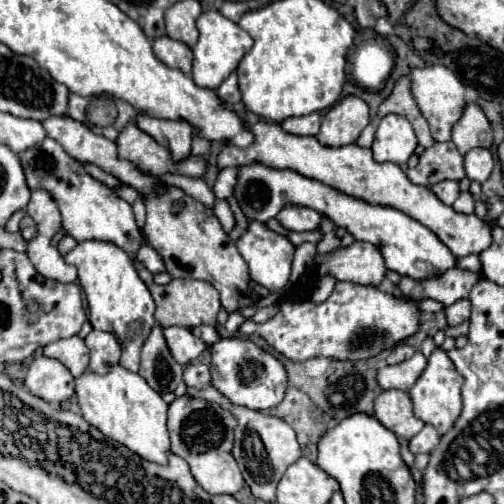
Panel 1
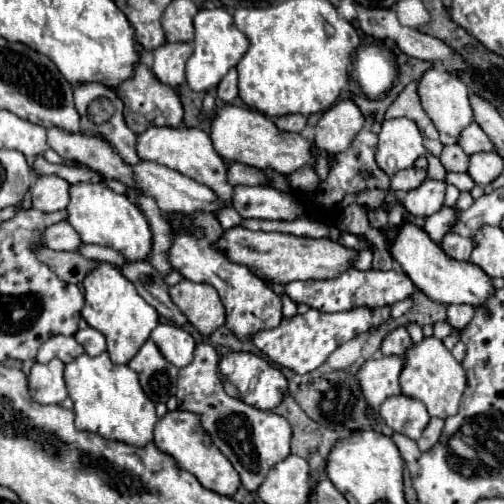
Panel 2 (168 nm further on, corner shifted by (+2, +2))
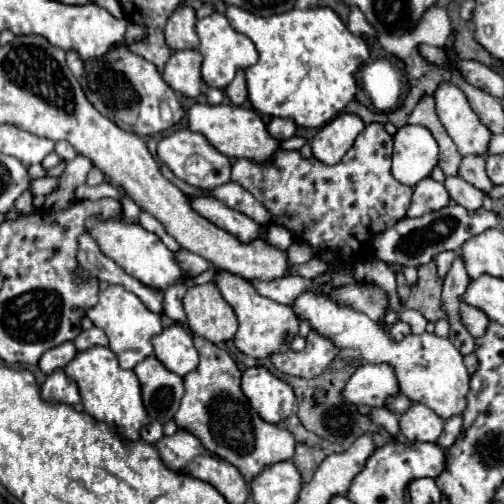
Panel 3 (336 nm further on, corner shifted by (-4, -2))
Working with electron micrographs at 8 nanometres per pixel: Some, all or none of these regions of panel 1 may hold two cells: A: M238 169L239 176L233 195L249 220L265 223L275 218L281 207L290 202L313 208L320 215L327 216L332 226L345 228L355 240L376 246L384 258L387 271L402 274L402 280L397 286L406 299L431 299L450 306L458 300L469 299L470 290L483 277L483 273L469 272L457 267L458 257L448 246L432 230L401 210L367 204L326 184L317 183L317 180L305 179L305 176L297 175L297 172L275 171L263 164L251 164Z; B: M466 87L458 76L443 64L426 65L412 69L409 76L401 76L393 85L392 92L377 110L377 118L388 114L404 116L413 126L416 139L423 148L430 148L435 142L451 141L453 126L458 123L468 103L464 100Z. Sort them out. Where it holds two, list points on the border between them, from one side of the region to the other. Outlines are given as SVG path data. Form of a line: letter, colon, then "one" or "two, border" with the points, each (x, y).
A: two, border (457, 267), (448, 268), (430, 279), (421, 280), (409, 275), (402, 276)
B: two, border (409, 76), (413, 99), (427, 121), (429, 132), (435, 141)

